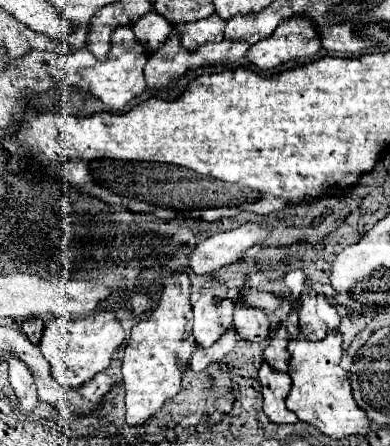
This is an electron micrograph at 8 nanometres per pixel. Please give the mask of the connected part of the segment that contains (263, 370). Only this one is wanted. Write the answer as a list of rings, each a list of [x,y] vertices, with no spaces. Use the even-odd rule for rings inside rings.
[[[261,363],[259,367],[259,381],[261,381],[261,393],[263,393],[263,411],[273,423],[295,423],[297,417],[289,413],[285,407],[285,397],[289,393],[289,373],[273,369],[269,363]]]

